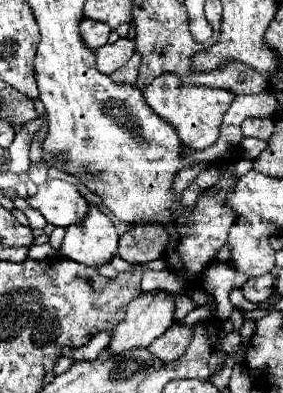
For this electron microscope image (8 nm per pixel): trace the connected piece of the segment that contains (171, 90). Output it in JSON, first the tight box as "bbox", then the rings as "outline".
{"bbox":[143,73,235,151],"outline":[[[165,73],[165,75],[157,77],[151,85],[147,85],[147,89],[143,91],[143,97],[145,97],[145,103],[161,119],[165,119],[167,123],[173,125],[181,143],[195,151],[203,151],[219,139],[219,127],[221,127],[223,113],[235,99],[235,95],[225,89],[213,89],[213,87],[203,87],[203,85],[185,85],[179,77],[175,77],[171,73]]]}

